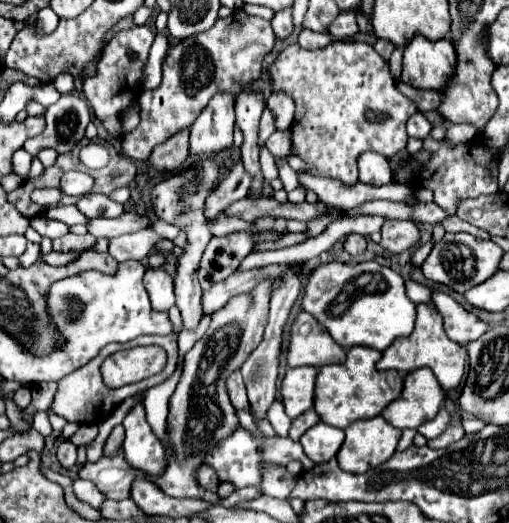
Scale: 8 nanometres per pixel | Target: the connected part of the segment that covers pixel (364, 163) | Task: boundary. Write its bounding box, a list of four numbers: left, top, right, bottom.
[359,152,393,186]

